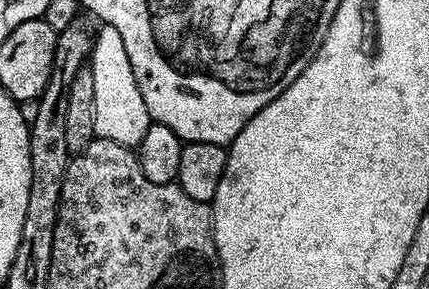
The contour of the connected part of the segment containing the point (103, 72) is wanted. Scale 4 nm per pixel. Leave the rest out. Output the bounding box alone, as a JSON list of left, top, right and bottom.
[87,24,151,149]

